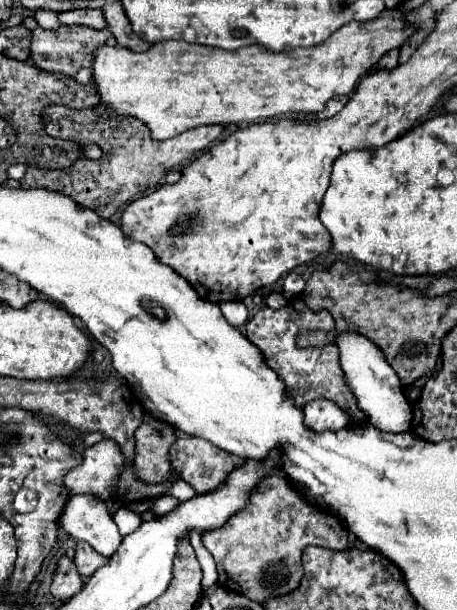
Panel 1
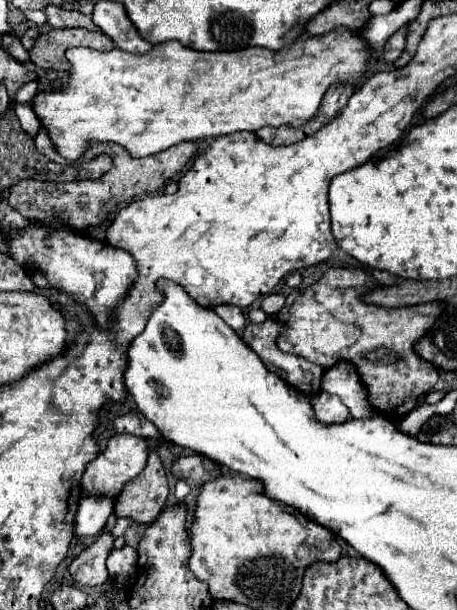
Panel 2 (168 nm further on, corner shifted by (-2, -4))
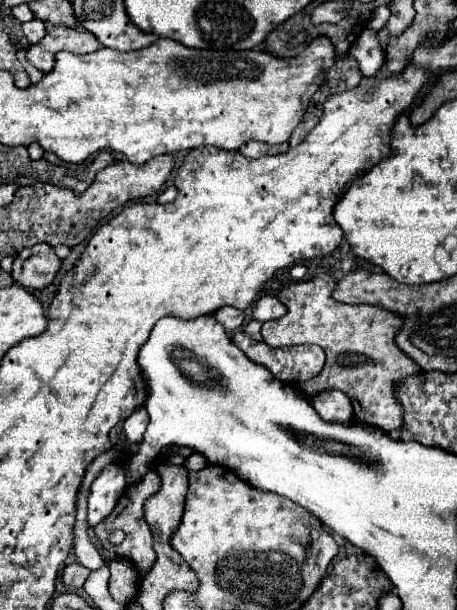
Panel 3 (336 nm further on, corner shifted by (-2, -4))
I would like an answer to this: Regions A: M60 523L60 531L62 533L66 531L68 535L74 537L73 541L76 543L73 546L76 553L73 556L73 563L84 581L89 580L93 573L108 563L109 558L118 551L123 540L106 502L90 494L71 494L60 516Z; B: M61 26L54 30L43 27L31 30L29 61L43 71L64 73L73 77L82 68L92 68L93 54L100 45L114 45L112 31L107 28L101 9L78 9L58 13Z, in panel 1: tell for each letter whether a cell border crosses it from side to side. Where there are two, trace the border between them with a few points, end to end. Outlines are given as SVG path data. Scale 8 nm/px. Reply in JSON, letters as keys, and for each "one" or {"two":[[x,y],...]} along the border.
{"A":{"two":[[76,542],[85,541],[96,551],[108,558]]},"B":{"two":[[61,26],[77,24],[93,28],[106,28]]}}

